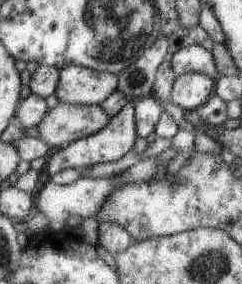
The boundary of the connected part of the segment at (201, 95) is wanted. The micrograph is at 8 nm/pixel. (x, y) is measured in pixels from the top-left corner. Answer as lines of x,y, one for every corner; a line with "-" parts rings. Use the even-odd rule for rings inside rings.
202,73
178,76
172,86
171,102
185,111
192,111
210,98
214,85
215,80

